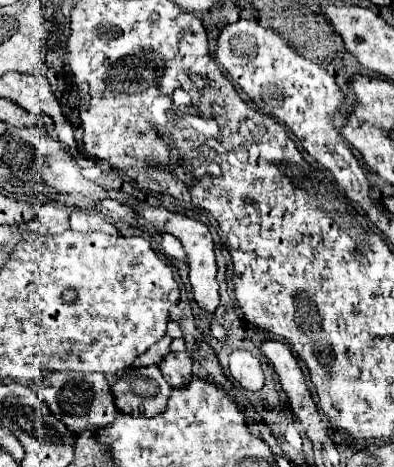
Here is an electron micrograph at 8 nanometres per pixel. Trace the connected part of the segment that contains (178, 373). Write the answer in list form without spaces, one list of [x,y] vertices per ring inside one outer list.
[[[170,352],[160,362],[160,370],[170,386],[186,386],[192,378],[192,358],[188,352]]]

